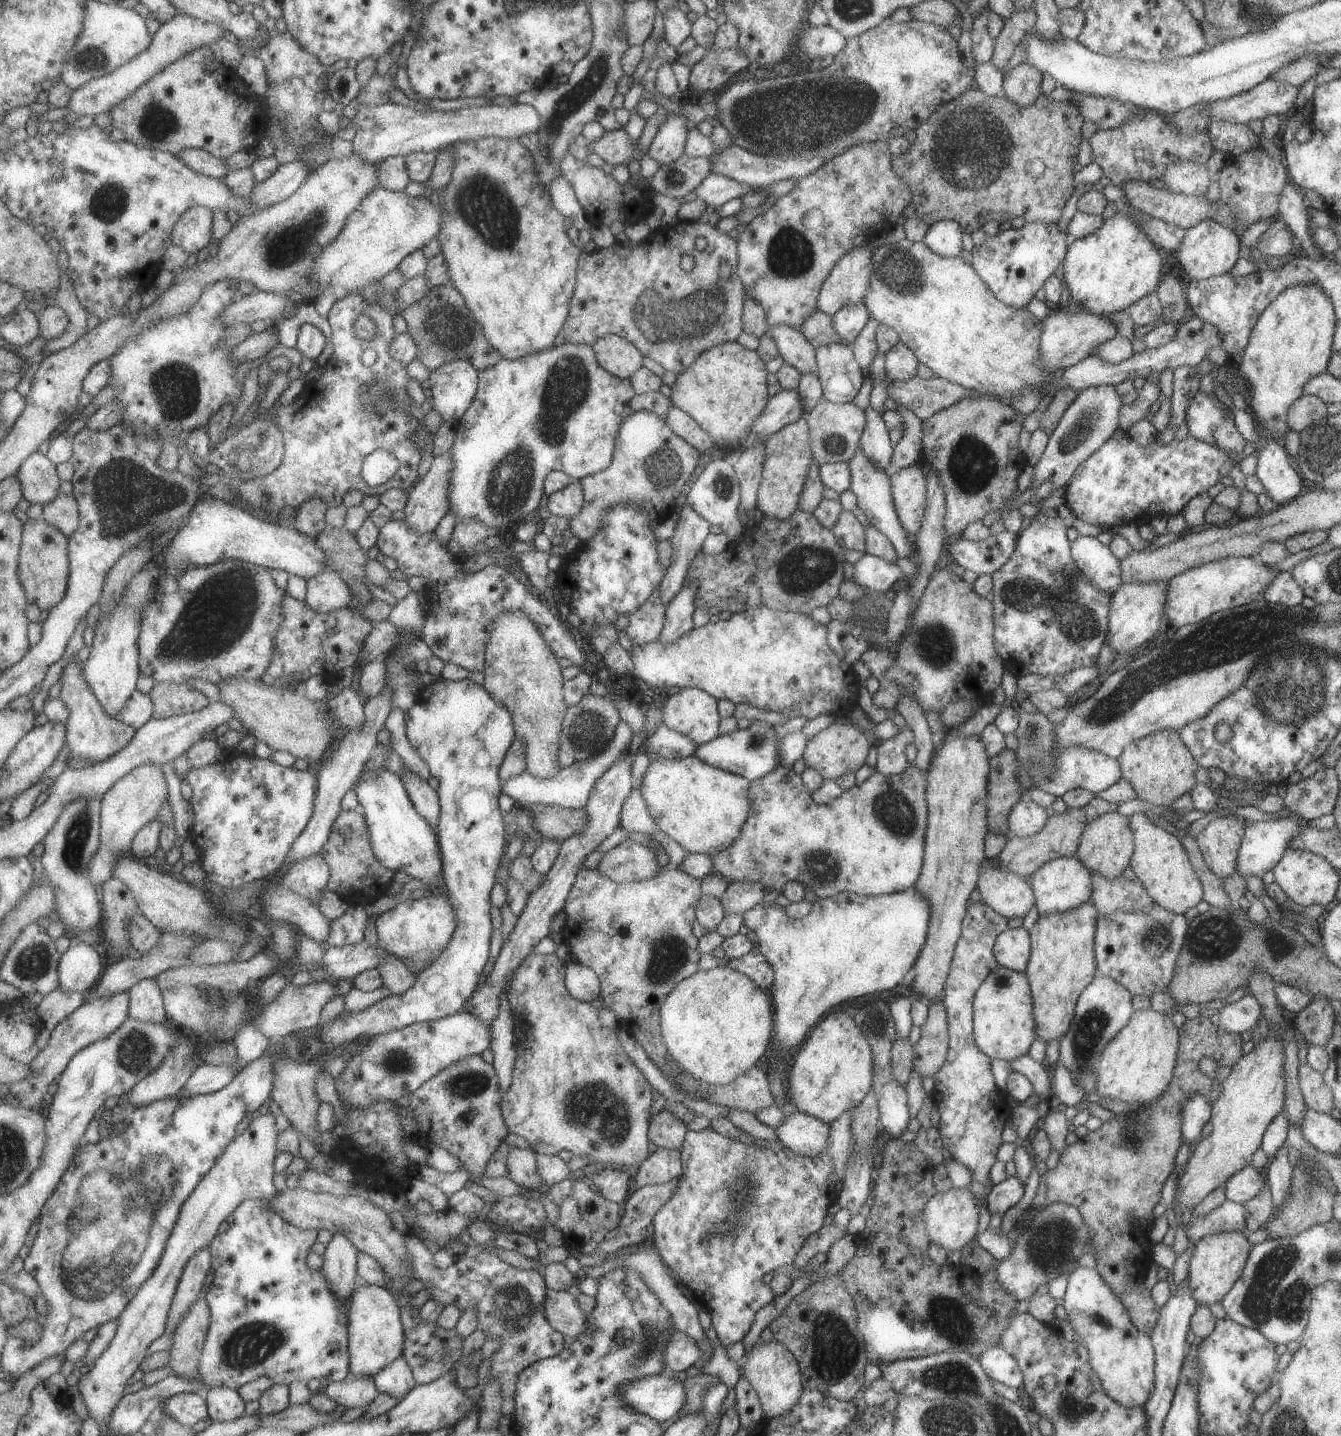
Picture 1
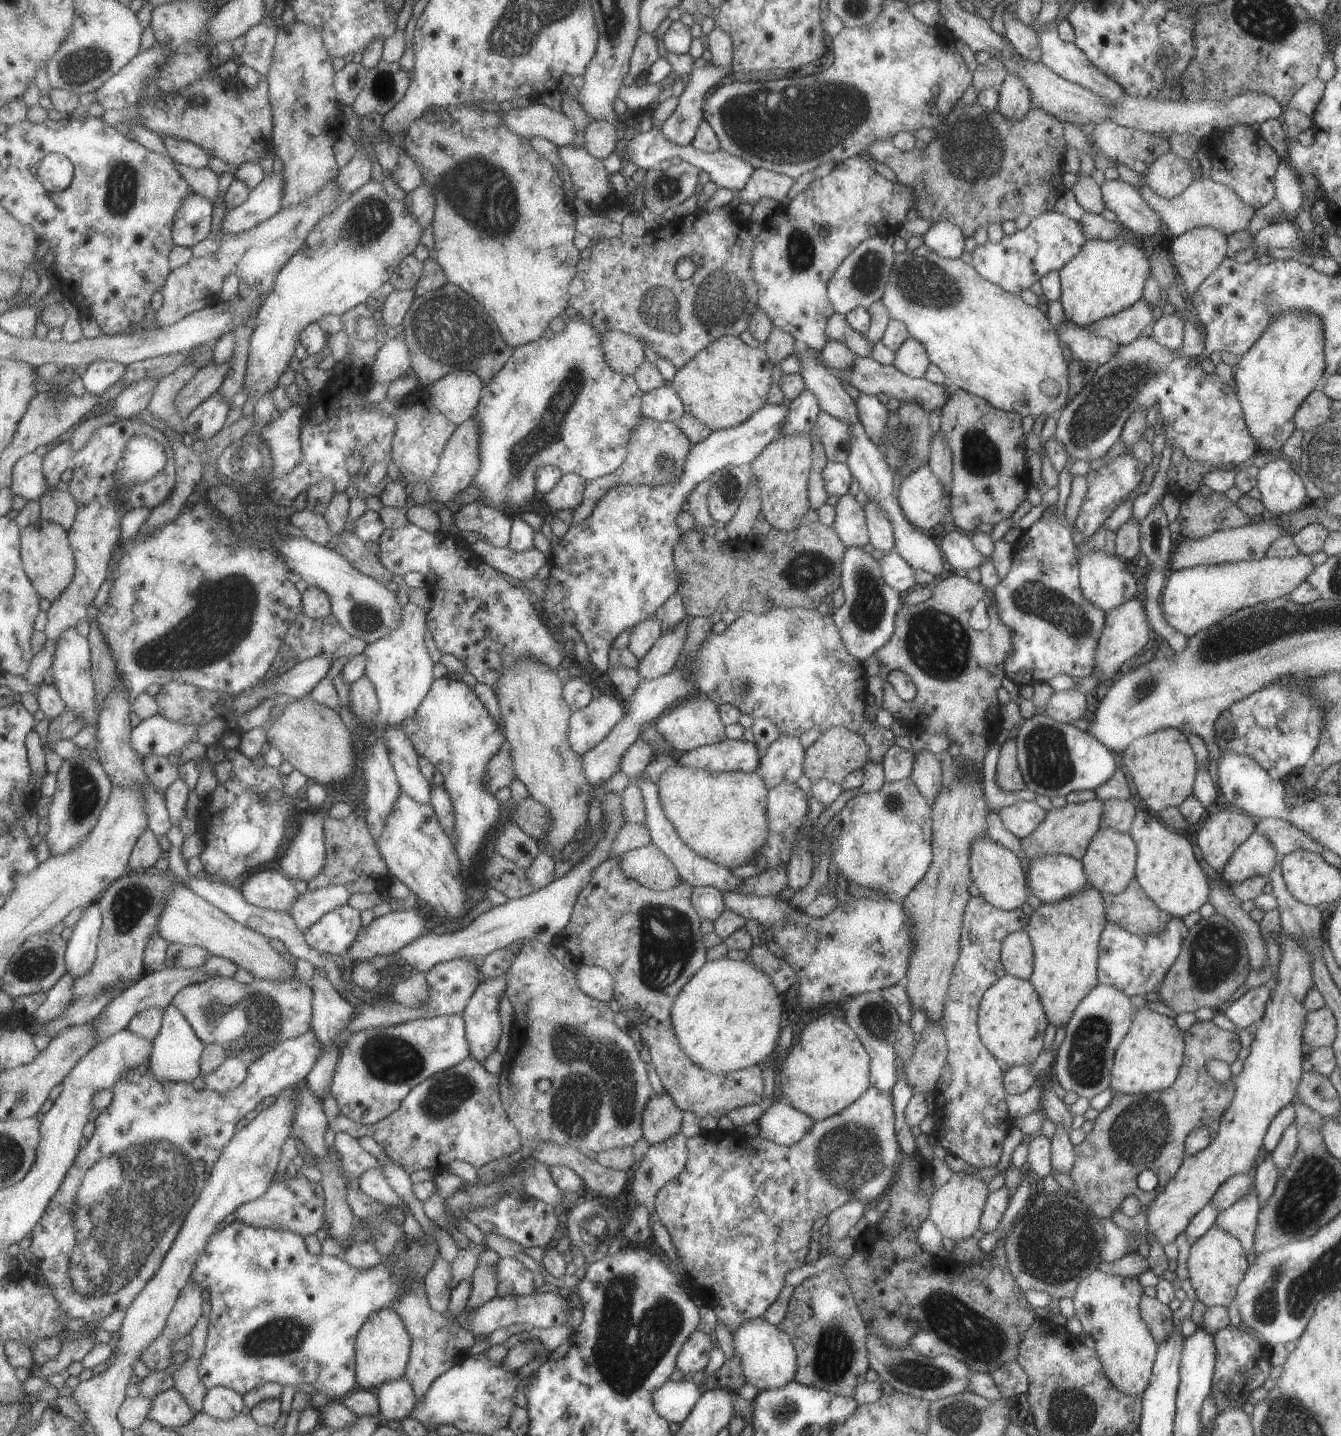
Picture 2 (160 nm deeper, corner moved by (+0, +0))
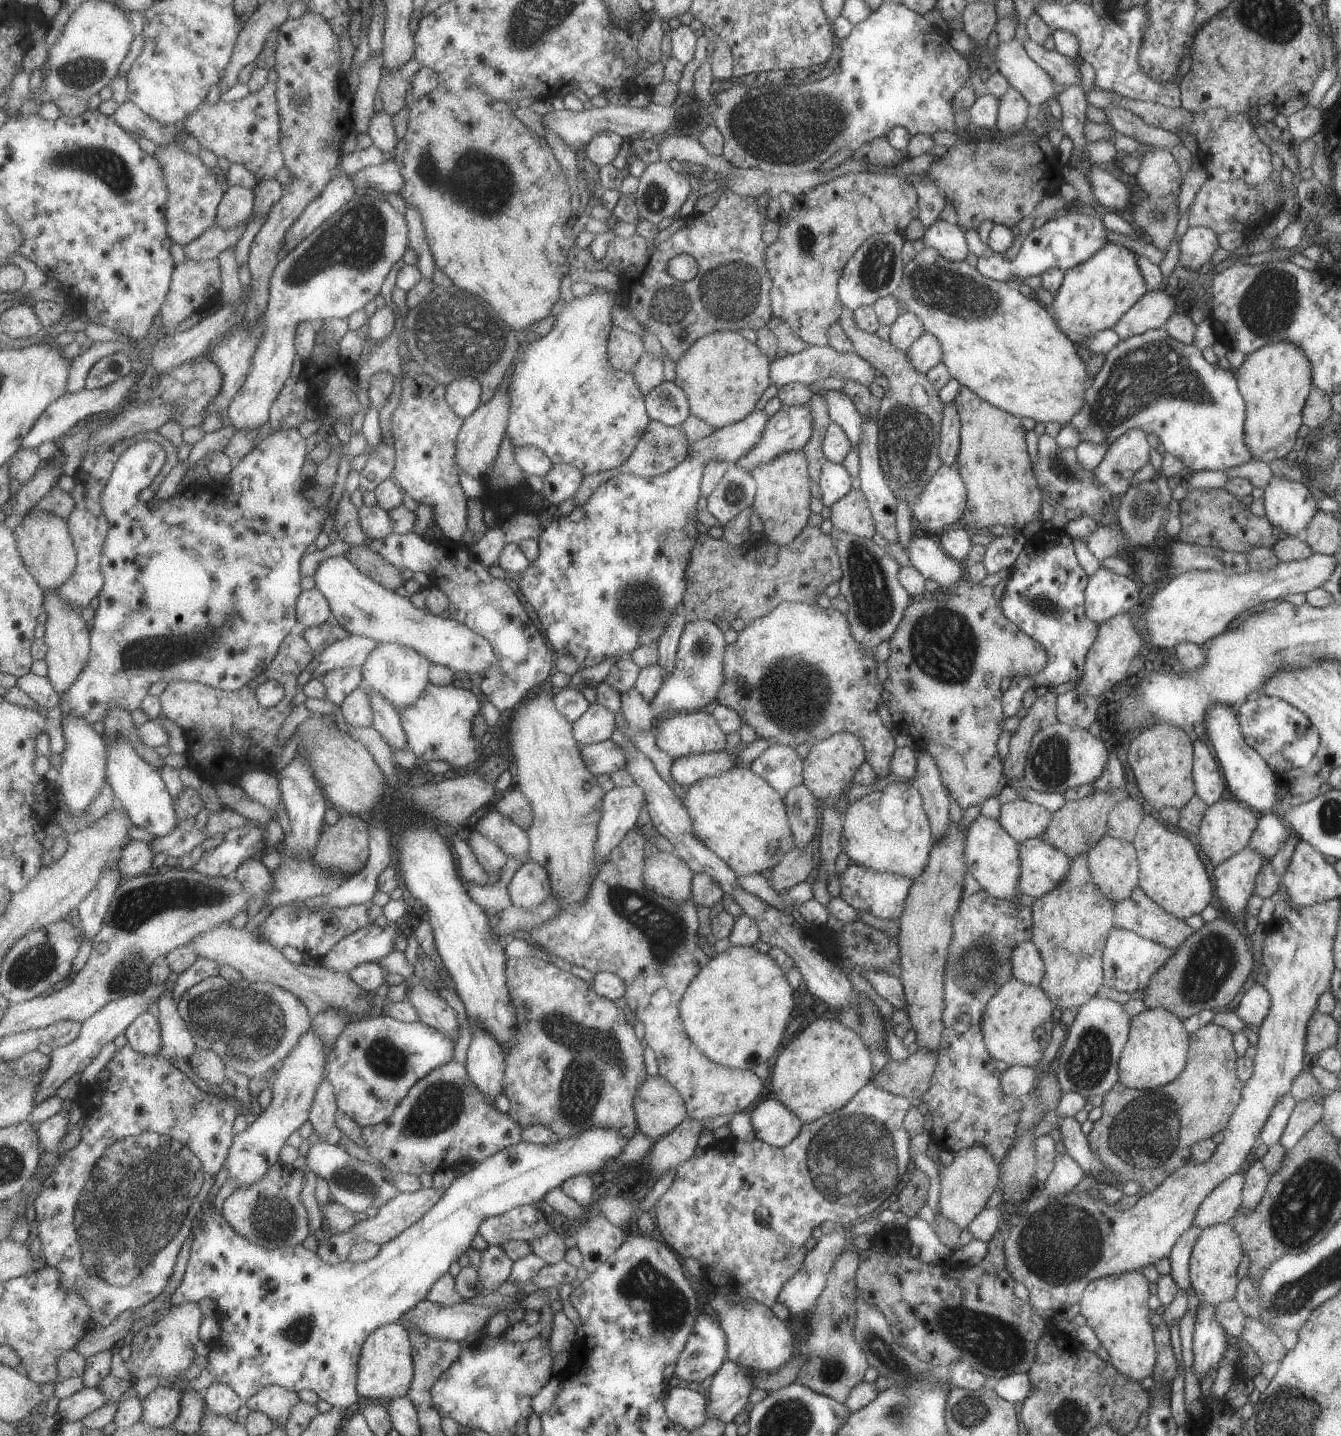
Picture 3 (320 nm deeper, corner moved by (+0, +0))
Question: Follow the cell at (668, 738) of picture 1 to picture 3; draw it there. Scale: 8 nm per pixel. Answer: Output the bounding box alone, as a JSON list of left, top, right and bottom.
[579,739,624,774]

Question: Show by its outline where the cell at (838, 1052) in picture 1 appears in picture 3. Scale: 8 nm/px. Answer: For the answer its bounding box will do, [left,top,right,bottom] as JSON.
[771,1019,872,1124]

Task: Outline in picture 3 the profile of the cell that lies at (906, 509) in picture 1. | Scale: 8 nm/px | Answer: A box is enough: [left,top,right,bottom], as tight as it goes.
[909,465,966,534]

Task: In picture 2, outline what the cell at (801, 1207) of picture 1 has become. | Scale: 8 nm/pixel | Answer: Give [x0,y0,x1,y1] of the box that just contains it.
[653,1086,902,1332]

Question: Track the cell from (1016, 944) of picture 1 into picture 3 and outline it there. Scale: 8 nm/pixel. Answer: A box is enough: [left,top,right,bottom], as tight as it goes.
[1010,941,1044,986]

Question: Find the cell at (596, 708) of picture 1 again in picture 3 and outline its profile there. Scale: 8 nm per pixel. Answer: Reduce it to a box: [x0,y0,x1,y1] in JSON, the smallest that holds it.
[574,703,614,745]

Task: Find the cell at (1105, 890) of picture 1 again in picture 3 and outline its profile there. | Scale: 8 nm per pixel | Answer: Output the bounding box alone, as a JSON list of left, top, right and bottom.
[1113,886,1194,950]

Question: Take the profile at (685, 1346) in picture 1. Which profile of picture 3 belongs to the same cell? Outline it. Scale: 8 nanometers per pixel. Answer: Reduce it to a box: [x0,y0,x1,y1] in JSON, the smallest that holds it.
[673,1313,726,1383]

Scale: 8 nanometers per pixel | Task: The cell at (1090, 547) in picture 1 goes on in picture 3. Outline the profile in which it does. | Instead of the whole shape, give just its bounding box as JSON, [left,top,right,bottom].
[1084,567,1141,626]

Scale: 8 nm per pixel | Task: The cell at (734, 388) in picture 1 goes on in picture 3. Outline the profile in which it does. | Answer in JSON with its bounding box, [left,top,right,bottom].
[674,331,770,428]

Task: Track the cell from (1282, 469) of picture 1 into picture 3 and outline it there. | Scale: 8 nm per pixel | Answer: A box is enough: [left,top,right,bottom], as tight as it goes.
[1261,477,1316,537]

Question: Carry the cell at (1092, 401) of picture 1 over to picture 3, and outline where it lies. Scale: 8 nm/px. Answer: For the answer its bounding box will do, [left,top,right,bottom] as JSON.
[1068,328,1250,471]

